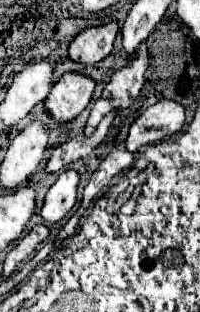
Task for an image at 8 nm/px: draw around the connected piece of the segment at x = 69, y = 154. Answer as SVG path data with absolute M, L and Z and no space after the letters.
M106 114L102 118L102 122L96 126L96 130L94 130L94 134L90 138L86 138L84 132L82 132L80 136L76 136L72 140L60 144L58 148L54 148L54 152L52 152L52 156L50 156L48 164L46 164L46 172L62 172L62 168L68 166L70 162L88 156L104 140L112 120L114 120L114 114Z

